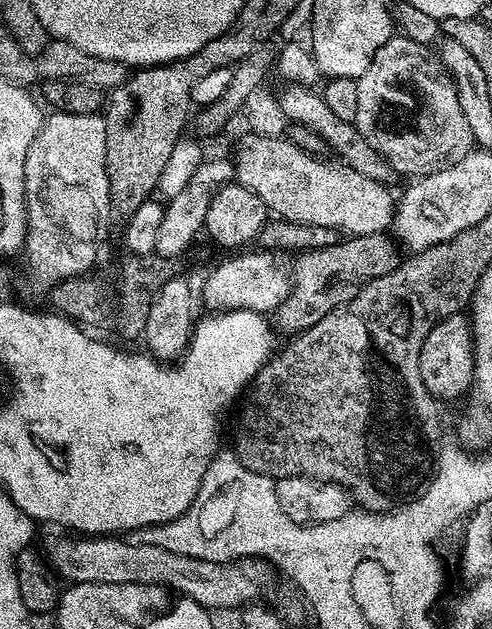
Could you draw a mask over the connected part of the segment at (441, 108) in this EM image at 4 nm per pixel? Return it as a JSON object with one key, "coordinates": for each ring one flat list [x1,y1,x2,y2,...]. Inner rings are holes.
{"coordinates":[[392,35,391,39,373,54,373,62,369,62,369,70,361,74,357,80,357,114,354,118,355,129,358,130,381,154,392,173,399,172,406,178,428,176,431,172,439,172,450,164,456,164,465,154,471,151,473,141,469,122,465,122,465,114,461,114,461,106,457,102,457,94,451,83,451,77,441,70,438,59,433,58,415,40,407,36]]}

